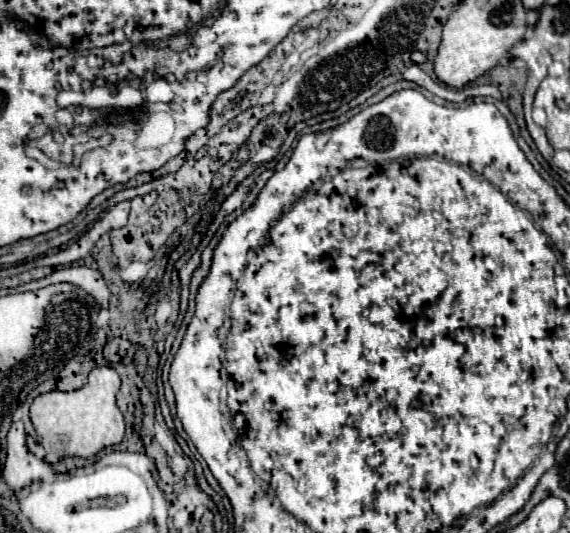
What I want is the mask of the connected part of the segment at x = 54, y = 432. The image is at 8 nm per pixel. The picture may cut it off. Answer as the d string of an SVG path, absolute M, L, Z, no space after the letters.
M96 367L88 375L88 383L78 391L48 391L30 405L30 419L40 445L58 457L94 457L102 447L118 445L124 437L124 417L116 405L120 377L112 367Z

